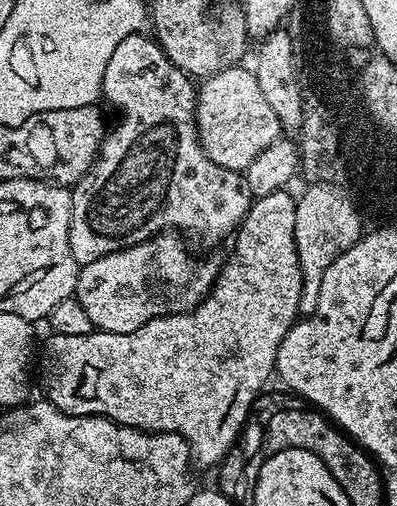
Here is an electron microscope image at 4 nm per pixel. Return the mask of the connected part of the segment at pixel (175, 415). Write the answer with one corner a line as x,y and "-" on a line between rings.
282,190
254,199
253,205
247,210
243,222
232,237
233,253
230,254
229,261
226,264
224,261
223,267
218,271
217,281
214,282
209,295
201,303
196,304
191,311
176,312
174,316
160,316
147,322
139,330
131,330
131,334
111,334
94,330
88,334
46,335
45,345
42,348
40,345
39,359
35,364
35,380
37,384
41,383
40,395
55,405
60,412
65,412
69,416
106,416
116,424
122,424
127,428
137,428
140,432
174,432
184,438
194,465
202,464
205,468
211,467
212,464
220,465
230,455
229,447
236,442
237,435
240,434
241,427
245,424
245,419
250,419
253,402
266,387
265,379
269,375
271,377
274,375
281,339
287,335
299,316
301,267
295,250
297,201
292,195
289,197
287,193
288,191

